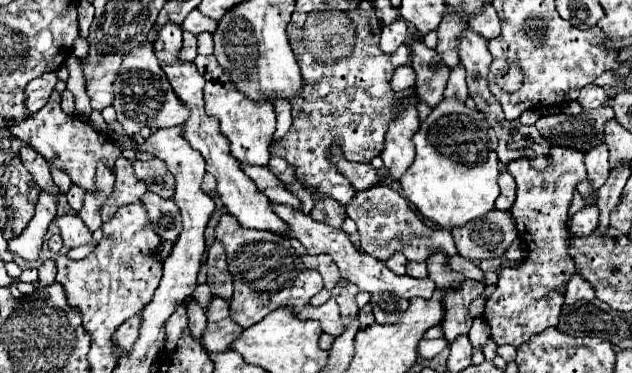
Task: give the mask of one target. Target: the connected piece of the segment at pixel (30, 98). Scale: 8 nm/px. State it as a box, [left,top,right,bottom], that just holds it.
[25,73,57,113]

